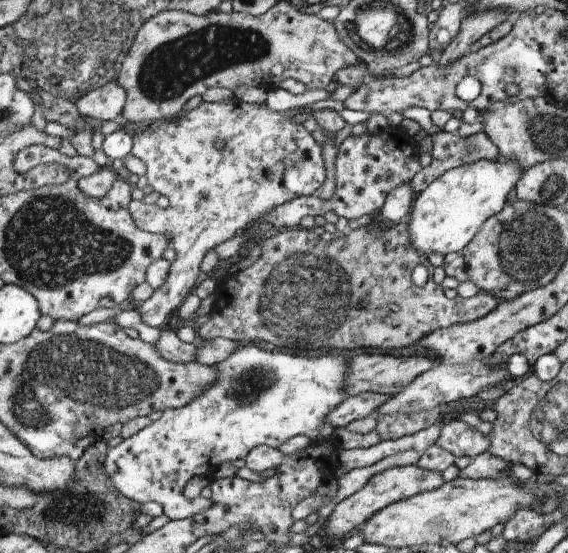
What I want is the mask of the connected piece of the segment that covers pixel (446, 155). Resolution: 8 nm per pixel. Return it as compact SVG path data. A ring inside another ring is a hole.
M441 130L436 135L431 136L431 140L430 164L416 172L409 182L415 194L424 190L425 186L434 182L448 169L482 159L499 160L497 148L482 131L460 138L457 133L447 133Z

